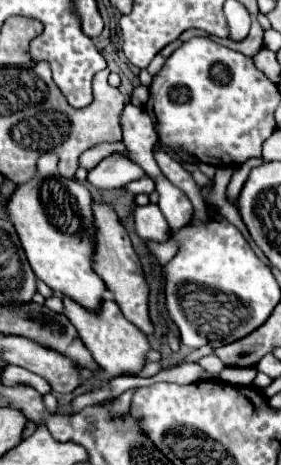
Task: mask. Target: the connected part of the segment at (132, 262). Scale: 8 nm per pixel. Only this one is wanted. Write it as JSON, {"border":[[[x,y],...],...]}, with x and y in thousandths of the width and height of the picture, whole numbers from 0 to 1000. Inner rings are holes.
{"border":[[[327,437],[335,449],[335,475],[342,475],[342,527],[335,527],[335,553],[327,553],[327,578],[335,587],[370,600],[384,630],[406,634],[406,647],[434,665],[434,673],[456,682],[463,695],[477,695],[498,712],[520,720],[541,716],[541,695],[527,682],[527,613],[491,561],[491,548],[470,535],[463,510],[448,492],[434,488],[413,454],[384,437]]]}

